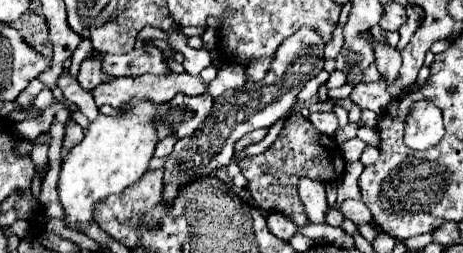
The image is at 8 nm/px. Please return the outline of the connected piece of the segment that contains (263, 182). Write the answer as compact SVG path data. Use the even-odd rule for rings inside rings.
M292 112L286 118L284 130L276 142L260 156L246 158L240 164L242 176L248 180L248 190L264 212L280 212L284 216L304 212L304 204L298 196L298 180L310 178L318 182L336 182L346 172L346 162L332 136L326 136L314 128L314 124L300 112Z

